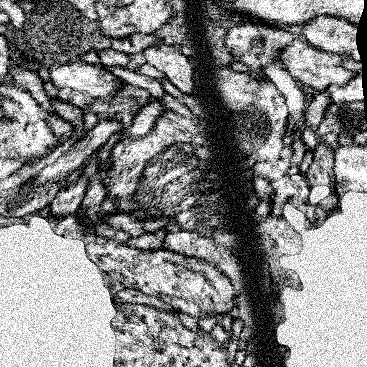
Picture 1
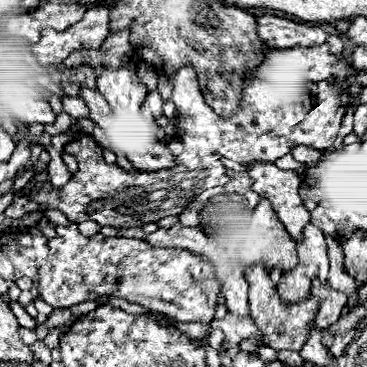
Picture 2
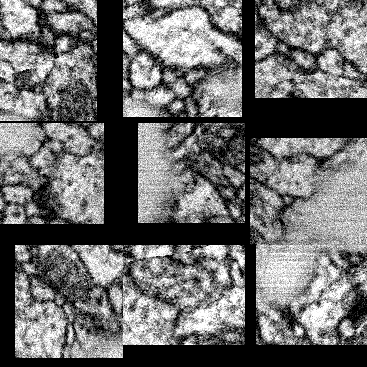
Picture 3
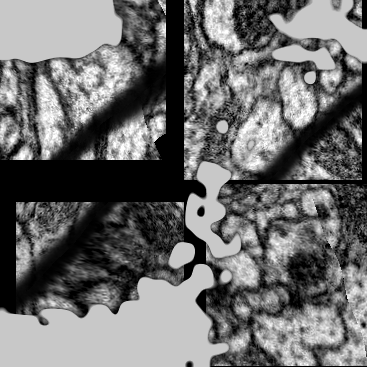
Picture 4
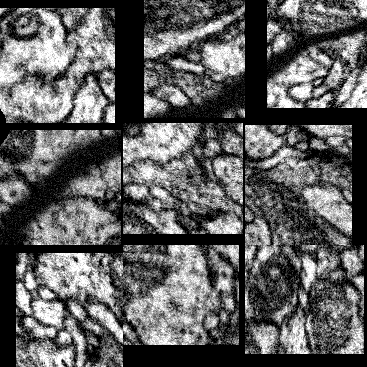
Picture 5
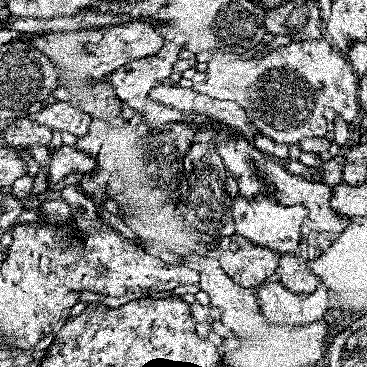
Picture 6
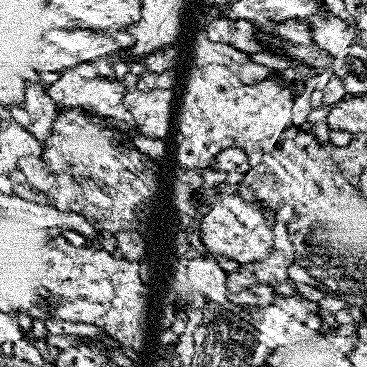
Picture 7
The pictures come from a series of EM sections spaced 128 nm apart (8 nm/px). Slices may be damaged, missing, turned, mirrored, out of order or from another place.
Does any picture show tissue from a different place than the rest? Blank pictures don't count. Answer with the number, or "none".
4

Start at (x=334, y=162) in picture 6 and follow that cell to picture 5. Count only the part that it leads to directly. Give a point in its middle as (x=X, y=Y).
(x=294, y=232)

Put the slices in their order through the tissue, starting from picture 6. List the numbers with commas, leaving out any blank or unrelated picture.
6, 1, 2, 7, 3, 5

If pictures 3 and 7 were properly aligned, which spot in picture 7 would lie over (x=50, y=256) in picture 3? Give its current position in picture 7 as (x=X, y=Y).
(x=260, y=38)

